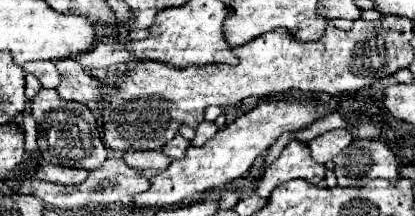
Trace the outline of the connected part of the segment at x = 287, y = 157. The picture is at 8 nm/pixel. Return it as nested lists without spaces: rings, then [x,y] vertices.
[[[290,140],[286,144],[286,148],[282,150],[280,158],[268,166],[268,170],[264,172],[264,176],[258,182],[258,196],[268,198],[270,192],[294,178],[306,178],[310,182],[318,182],[318,178],[322,178],[326,174],[326,168],[318,162],[312,162],[312,154],[308,150],[306,142],[300,140]]]

